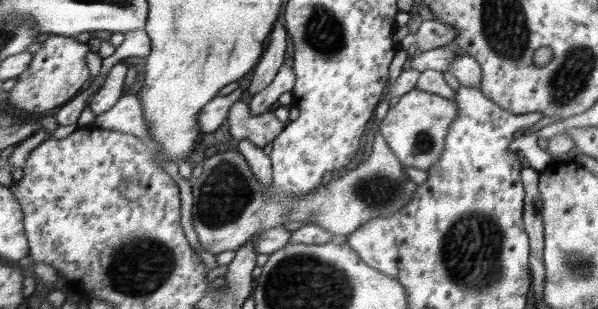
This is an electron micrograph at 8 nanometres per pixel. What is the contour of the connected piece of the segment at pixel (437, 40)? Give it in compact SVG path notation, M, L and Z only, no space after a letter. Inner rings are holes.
M423 20L416 32L409 33L404 36L398 44L402 45L403 49L408 49L409 46L416 46L420 52L428 52L433 48L452 44L454 36L458 34L456 27L450 24L433 20Z

